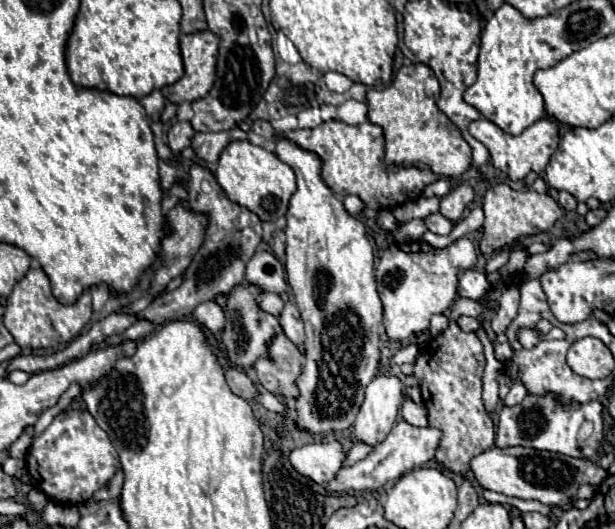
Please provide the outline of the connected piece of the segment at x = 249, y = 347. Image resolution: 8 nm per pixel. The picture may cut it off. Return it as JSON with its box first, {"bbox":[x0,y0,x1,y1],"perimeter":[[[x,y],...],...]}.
{"bbox":[217,285,281,367],"perimeter":[[[237,285],[237,289],[233,289],[233,297],[229,297],[229,301],[217,301],[227,311],[227,323],[223,329],[223,345],[227,349],[227,357],[237,367],[251,367],[257,361],[257,357],[265,355],[265,345],[269,343],[269,339],[275,337],[277,333],[281,333],[281,325],[279,325],[277,317],[263,313],[255,305],[255,297],[259,295],[259,291],[261,291],[261,287],[257,287],[257,285]]]}

